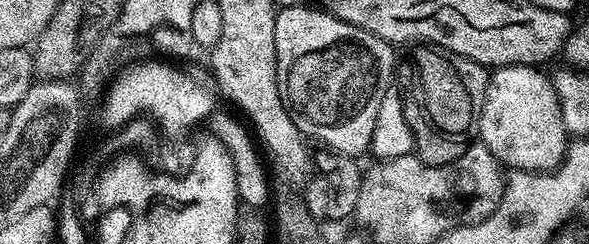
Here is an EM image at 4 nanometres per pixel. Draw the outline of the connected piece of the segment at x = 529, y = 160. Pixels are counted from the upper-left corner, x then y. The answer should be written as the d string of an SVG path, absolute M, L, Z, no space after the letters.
M500 66L490 74L482 115L478 117L477 133L482 133L481 145L486 146L499 162L514 172L553 172L566 159L568 135L560 112L554 83L536 66Z

